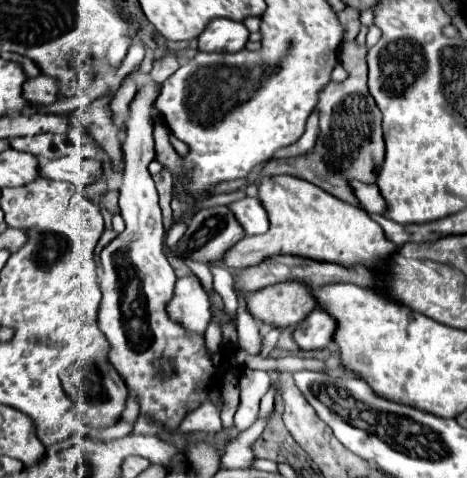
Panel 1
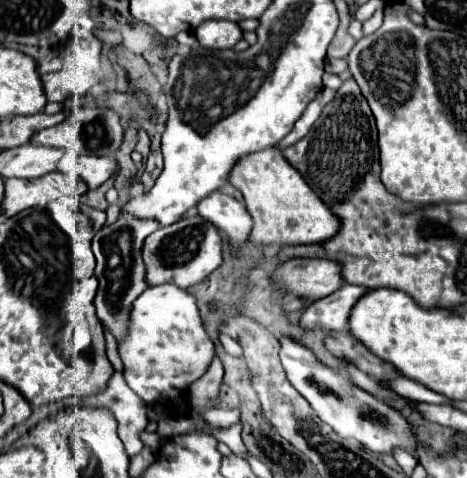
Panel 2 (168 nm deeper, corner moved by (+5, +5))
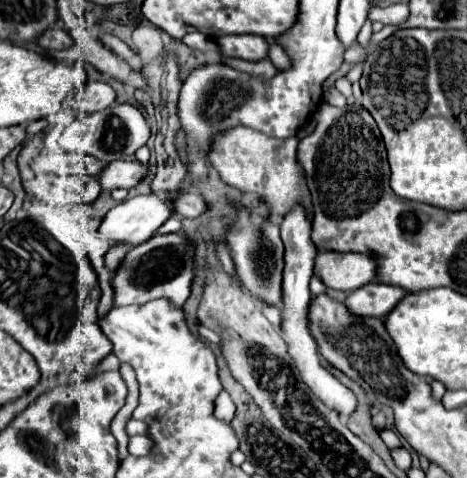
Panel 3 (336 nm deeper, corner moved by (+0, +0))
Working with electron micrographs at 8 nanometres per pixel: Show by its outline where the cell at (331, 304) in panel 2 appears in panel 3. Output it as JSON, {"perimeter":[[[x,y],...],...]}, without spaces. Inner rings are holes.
{"perimeter":[[[367,284],[351,292],[345,300],[345,306],[353,314],[363,316],[387,316],[401,298],[407,296],[407,290],[391,284]]]}

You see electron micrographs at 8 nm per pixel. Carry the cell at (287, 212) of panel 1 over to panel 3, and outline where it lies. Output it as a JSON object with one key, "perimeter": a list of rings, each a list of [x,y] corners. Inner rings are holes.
{"perimeter":[[[235,126],[213,138],[209,146],[209,162],[219,172],[223,182],[227,182],[229,186],[241,192],[259,194],[273,208],[275,214],[283,216],[287,212],[287,206],[291,206],[291,202],[295,202],[299,194],[303,194],[303,198],[307,198],[307,206],[311,206],[309,190],[305,188],[303,170],[295,156],[297,144],[299,140],[295,136],[271,138],[247,126]]]}

